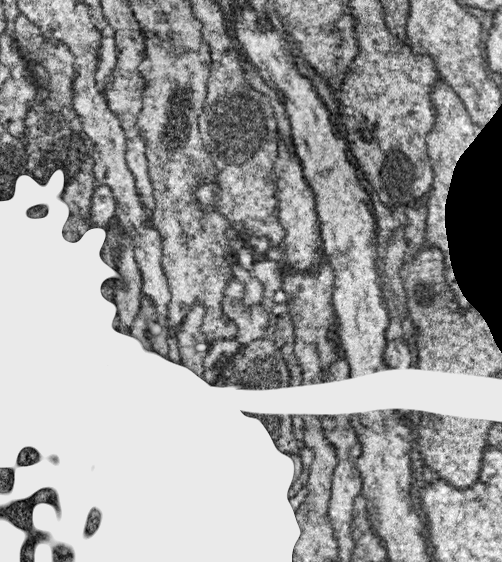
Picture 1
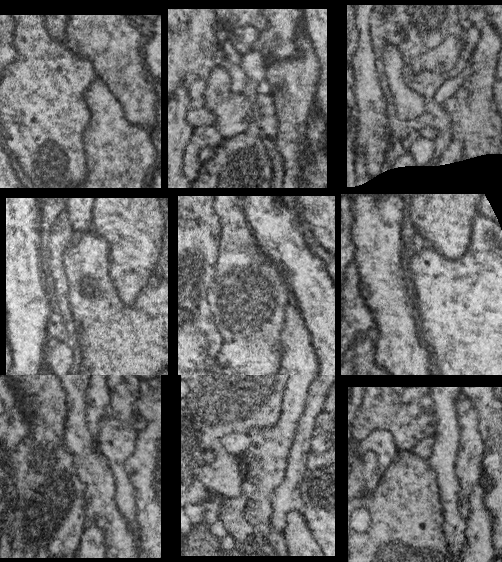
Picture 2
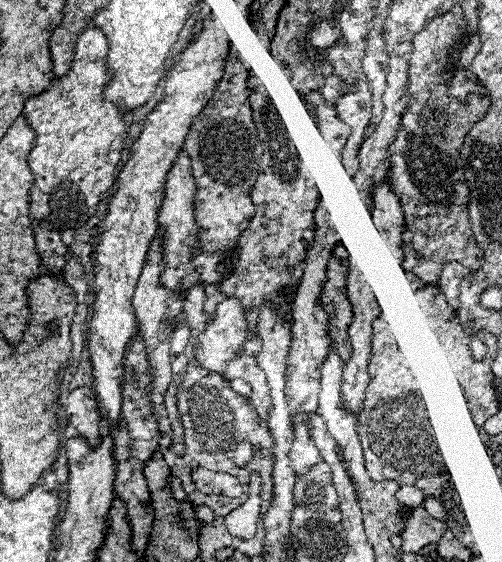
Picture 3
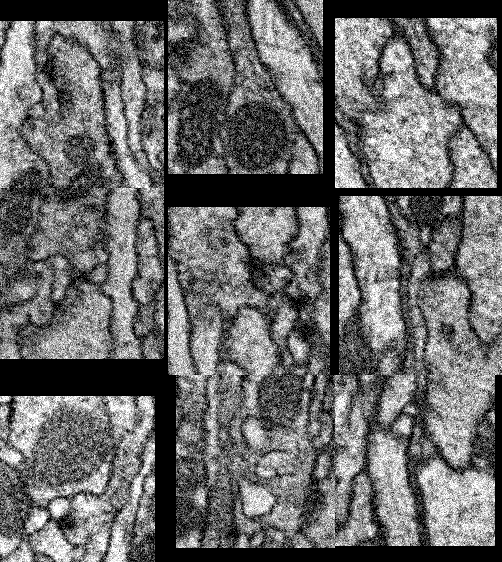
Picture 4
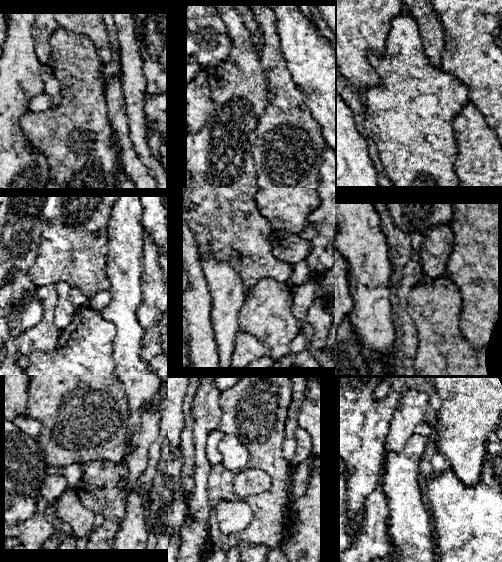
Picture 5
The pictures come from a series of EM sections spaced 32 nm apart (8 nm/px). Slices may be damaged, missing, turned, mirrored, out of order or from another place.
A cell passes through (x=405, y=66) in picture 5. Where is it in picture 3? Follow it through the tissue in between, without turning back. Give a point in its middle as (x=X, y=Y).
(x=77, y=135)

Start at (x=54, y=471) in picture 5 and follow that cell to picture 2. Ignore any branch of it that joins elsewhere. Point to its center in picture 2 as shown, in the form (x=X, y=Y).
(x=235, y=443)

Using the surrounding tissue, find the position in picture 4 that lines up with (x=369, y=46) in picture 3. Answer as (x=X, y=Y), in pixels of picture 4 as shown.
(x=140, y=73)

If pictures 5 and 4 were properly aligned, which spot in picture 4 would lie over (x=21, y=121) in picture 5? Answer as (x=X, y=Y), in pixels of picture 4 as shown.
(x=19, y=128)

